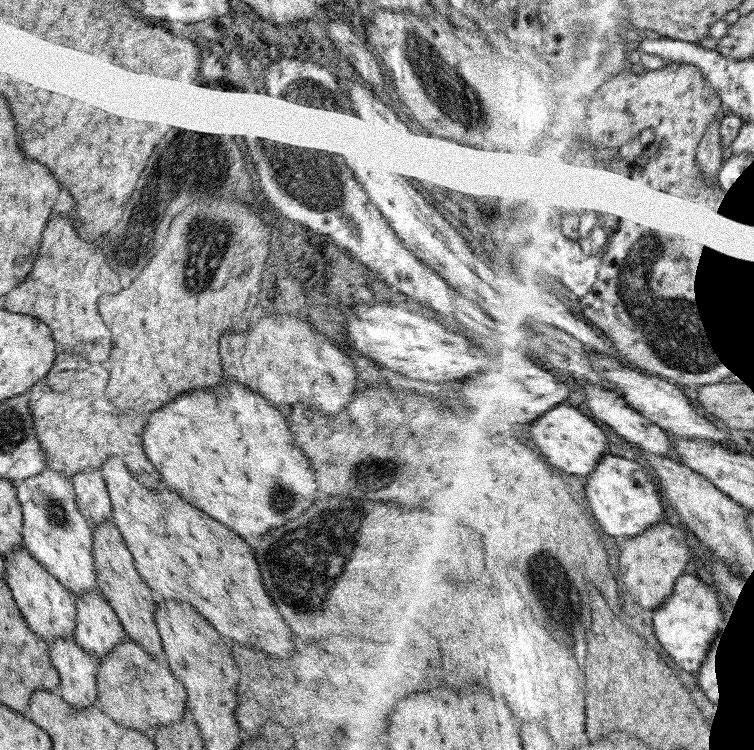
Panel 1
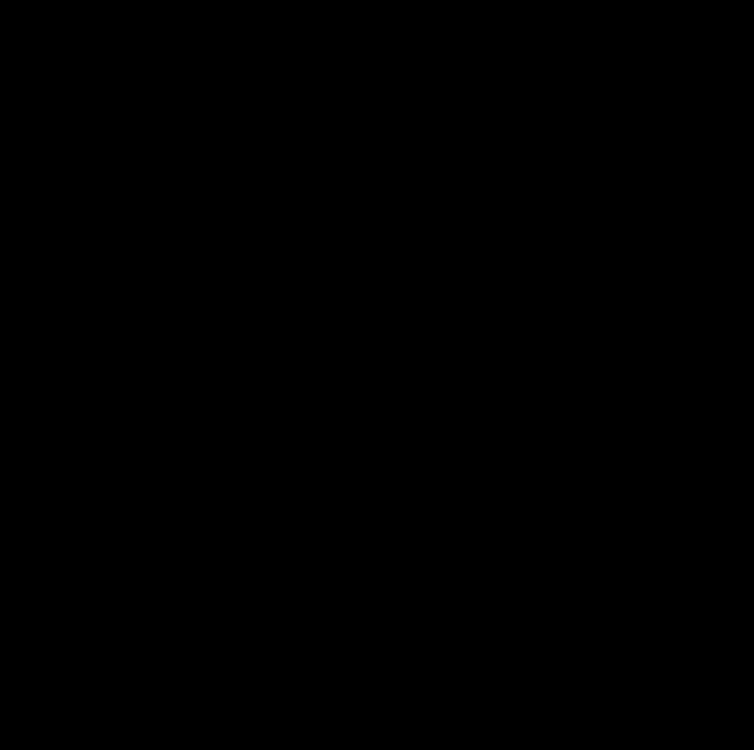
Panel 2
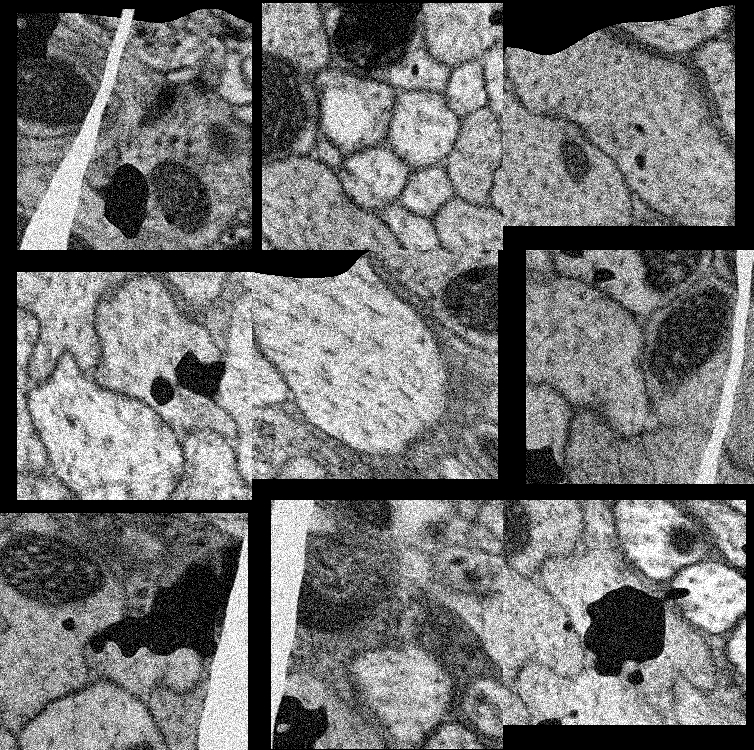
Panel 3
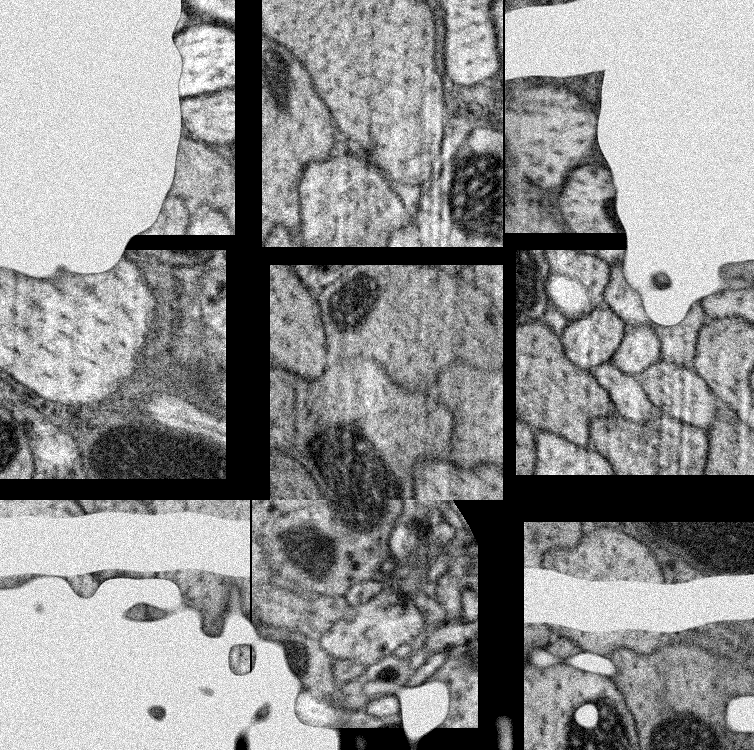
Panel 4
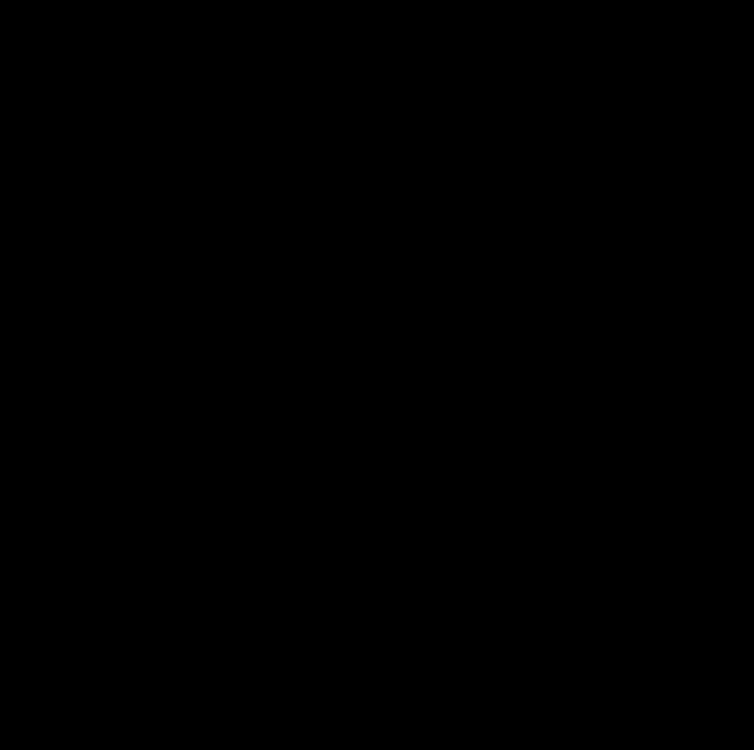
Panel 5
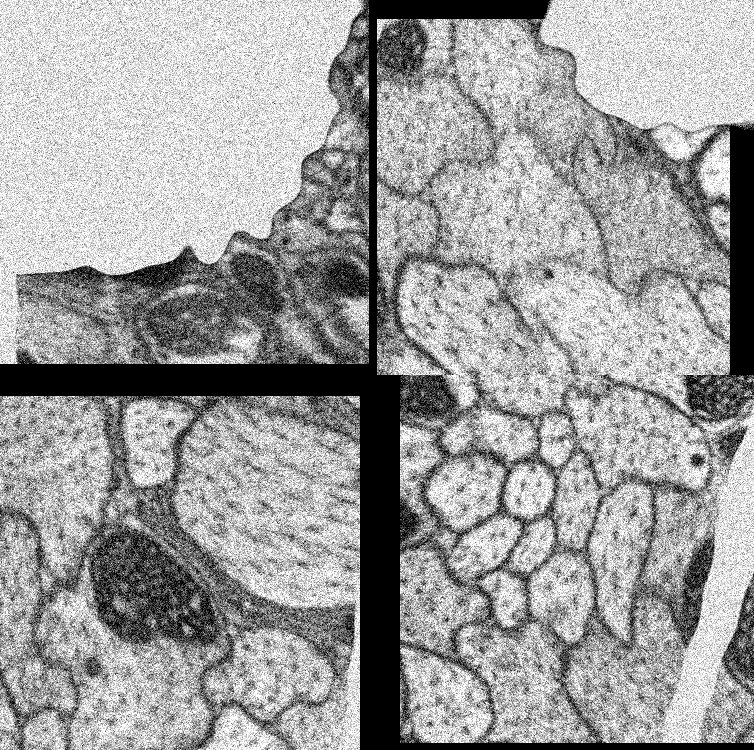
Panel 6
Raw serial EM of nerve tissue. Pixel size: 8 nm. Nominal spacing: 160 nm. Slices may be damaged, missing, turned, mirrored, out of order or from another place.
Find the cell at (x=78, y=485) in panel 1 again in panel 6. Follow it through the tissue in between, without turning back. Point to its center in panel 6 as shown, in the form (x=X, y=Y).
(x=556, y=443)

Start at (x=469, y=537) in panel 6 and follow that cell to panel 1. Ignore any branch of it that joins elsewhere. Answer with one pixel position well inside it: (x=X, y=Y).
(x=46, y=607)

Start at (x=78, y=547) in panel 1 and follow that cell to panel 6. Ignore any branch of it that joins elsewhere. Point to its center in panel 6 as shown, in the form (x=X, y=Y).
(x=529, y=491)

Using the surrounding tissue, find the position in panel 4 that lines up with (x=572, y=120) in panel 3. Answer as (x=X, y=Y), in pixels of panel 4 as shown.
(x=280, y=64)

